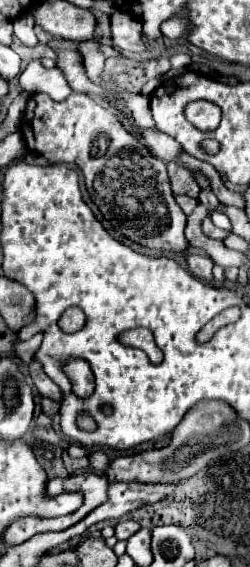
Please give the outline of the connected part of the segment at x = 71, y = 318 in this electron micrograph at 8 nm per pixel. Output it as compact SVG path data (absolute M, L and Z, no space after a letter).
M68 308L60 322L59 326L64 332L76 332L84 326L84 312L80 308Z

